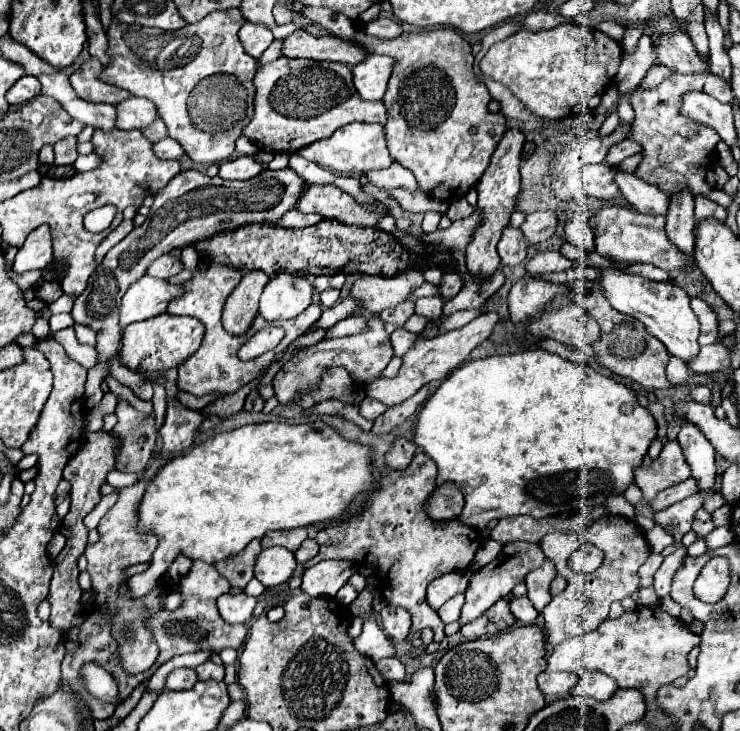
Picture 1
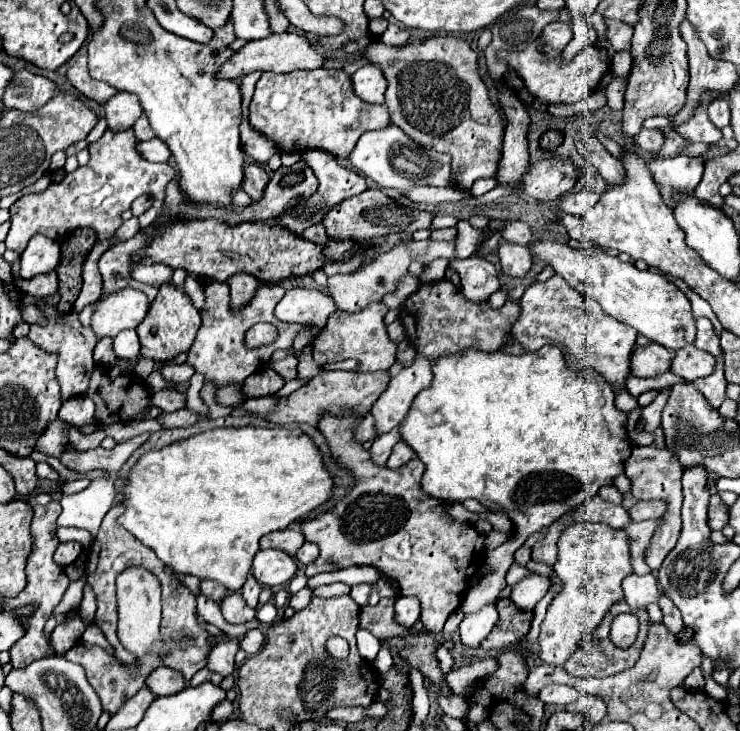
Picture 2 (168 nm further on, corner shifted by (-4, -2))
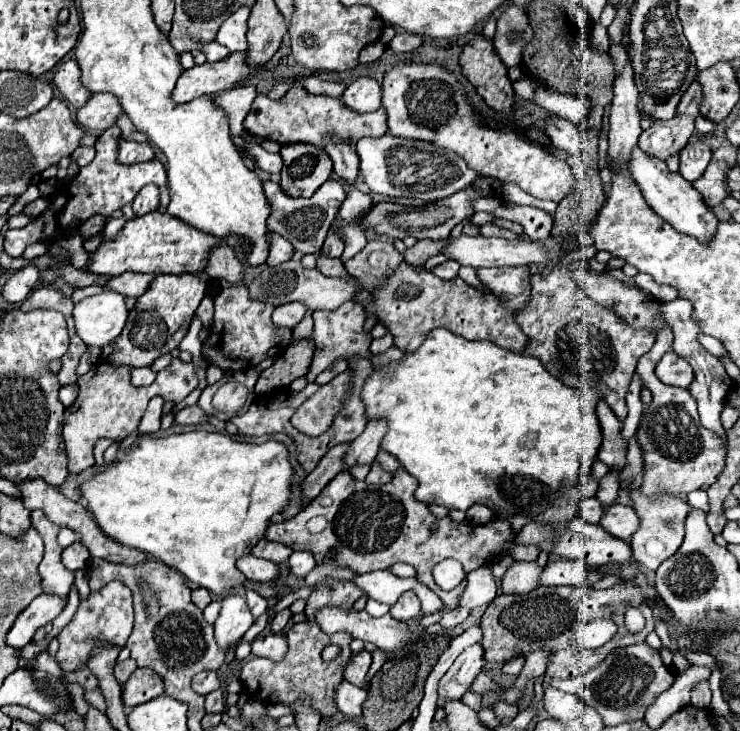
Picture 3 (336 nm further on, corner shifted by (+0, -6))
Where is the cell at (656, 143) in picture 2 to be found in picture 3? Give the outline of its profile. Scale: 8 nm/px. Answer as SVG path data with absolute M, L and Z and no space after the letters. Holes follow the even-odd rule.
M698 82L688 88L682 96L676 116L672 120L654 120L648 130L640 134L638 146L660 160L668 160L678 154L690 140L694 132L694 120L698 116L698 104L702 100L702 92L698 92Z

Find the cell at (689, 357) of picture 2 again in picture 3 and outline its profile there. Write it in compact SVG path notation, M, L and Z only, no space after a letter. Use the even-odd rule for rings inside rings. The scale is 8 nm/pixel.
M666 352L662 356L654 374L660 378L660 382L680 388L688 388L694 380L694 370L680 356L674 356L674 352Z

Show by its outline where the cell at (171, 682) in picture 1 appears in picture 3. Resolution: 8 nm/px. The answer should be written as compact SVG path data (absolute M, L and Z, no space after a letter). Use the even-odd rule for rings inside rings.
M136 668L122 686L122 700L130 708L152 700L158 694L164 694L164 684L162 678L150 668Z

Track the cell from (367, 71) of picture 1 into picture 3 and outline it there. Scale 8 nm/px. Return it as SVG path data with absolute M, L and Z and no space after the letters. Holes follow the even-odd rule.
M358 78L342 94L342 102L354 112L378 110L382 106L380 98L382 98L382 90L374 78Z

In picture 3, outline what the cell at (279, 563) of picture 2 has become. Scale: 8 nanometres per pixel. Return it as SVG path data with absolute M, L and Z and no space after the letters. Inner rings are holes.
M252 554L242 556L236 562L236 568L252 582L272 582L278 578L278 566L270 560L264 558L256 558Z

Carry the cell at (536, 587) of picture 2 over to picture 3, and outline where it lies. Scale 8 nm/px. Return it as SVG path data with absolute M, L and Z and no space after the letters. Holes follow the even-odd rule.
M514 562L502 576L504 594L526 594L538 588L542 568L536 562Z

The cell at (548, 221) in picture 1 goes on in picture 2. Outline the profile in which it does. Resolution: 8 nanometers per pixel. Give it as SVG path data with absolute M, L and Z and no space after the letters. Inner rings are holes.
M510 222L504 230L502 230L502 240L508 242L516 242L516 244L530 244L534 240L532 234L532 226L528 222Z

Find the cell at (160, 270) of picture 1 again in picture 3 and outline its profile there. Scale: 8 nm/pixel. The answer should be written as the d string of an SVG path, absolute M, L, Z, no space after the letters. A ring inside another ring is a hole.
M126 272L122 276L114 276L106 282L106 288L120 292L124 298L138 298L142 296L142 292L146 292L146 288L150 286L150 280L154 276L150 274L136 274L136 272Z

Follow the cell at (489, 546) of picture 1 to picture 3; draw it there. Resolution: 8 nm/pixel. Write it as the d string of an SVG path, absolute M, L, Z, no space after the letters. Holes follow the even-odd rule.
M596 496L592 498L582 498L580 502L580 508L578 508L578 516L592 522L592 524L598 524L600 516L602 516L602 504Z

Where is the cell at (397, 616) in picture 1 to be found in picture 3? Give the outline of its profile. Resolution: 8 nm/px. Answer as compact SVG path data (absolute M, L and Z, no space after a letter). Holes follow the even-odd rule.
M412 590L404 592L398 598L398 602L392 606L390 616L396 618L396 620L410 620L410 618L420 616L420 600L418 600L418 596Z

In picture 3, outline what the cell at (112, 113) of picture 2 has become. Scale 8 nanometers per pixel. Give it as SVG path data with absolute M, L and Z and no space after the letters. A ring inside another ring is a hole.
M90 94L88 102L78 110L76 120L90 130L104 132L106 128L114 126L116 116L122 114L118 100L110 94Z

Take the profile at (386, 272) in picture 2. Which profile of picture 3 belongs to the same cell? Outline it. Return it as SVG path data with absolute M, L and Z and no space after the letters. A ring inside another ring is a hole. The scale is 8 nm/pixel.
M288 260L288 262L282 262L278 266L262 266L258 276L248 284L248 294L254 300L268 302L272 306L280 306L280 304L288 304L288 302L302 302L312 310L334 310L342 302L352 300L354 292L356 292L354 278L334 280L334 278L324 276L316 268L314 270L302 268L300 260Z

